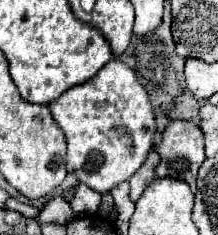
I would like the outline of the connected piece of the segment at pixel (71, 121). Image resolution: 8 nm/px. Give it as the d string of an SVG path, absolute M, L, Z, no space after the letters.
M116 58L88 82L66 90L50 104L50 110L68 142L66 170L74 172L80 182L98 194L106 194L126 182L142 166L152 148L156 124L148 94L134 70Z

